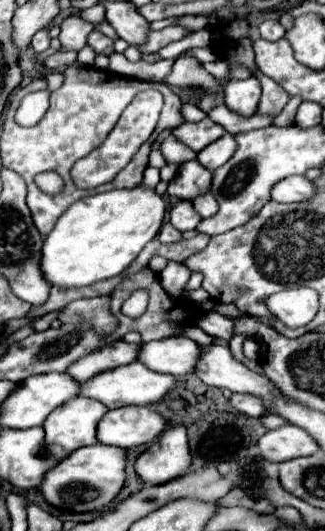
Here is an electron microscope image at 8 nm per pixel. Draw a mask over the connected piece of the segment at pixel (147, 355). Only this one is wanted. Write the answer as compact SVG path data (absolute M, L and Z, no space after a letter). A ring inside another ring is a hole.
M168 337L164 341L150 341L142 345L140 359L148 369L170 373L170 375L186 375L196 367L196 359L200 357L200 345L188 337Z

